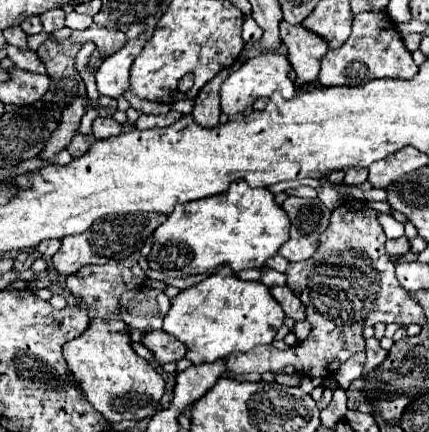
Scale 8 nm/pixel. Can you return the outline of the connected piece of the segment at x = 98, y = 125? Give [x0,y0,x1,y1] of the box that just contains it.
[93,117,121,139]

